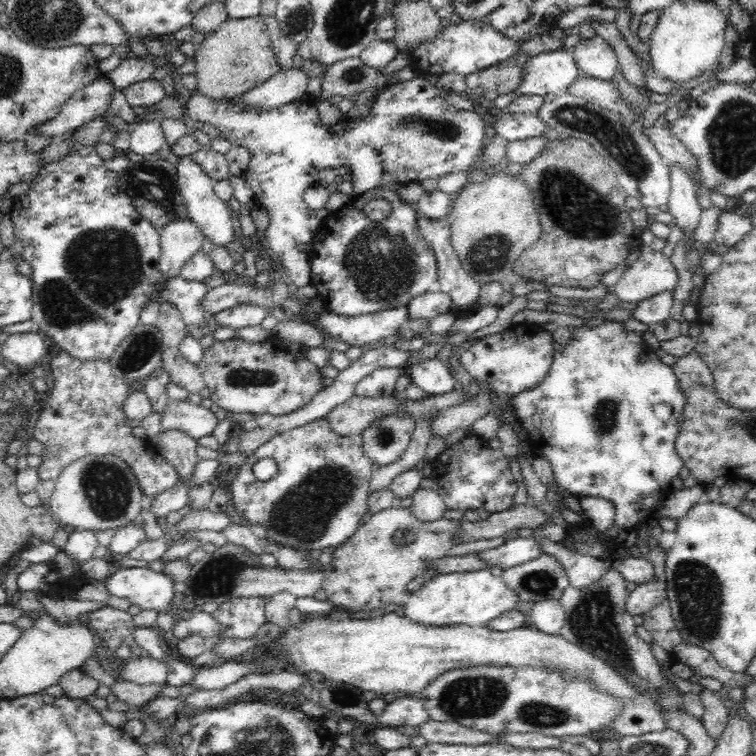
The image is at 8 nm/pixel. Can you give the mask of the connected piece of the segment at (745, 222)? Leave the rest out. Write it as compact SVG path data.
M733 203L730 208L724 209L720 213L717 230L714 232L714 244L734 246L752 229L750 218L734 213Z

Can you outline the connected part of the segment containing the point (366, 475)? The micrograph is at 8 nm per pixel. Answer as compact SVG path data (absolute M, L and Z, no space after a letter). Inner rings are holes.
M323 417L302 428L274 436L250 454L231 482L230 503L242 519L262 525L269 541L304 552L322 552L351 538L360 527L360 520L368 514L367 498L375 471L376 466L364 453L359 438L335 434L330 422ZM264 458L276 461L278 472L269 480L260 481L254 476L253 468L255 463Z

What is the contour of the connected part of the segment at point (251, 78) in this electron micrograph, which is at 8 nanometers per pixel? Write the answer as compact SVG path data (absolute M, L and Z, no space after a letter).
M266 15L245 19L230 19L218 30L205 36L196 52L194 74L198 79L196 92L214 99L238 99L262 86L280 70L280 63L266 29Z

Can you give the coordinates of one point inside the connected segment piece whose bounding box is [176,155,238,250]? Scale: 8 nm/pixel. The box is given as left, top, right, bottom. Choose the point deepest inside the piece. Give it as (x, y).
(210, 214)

